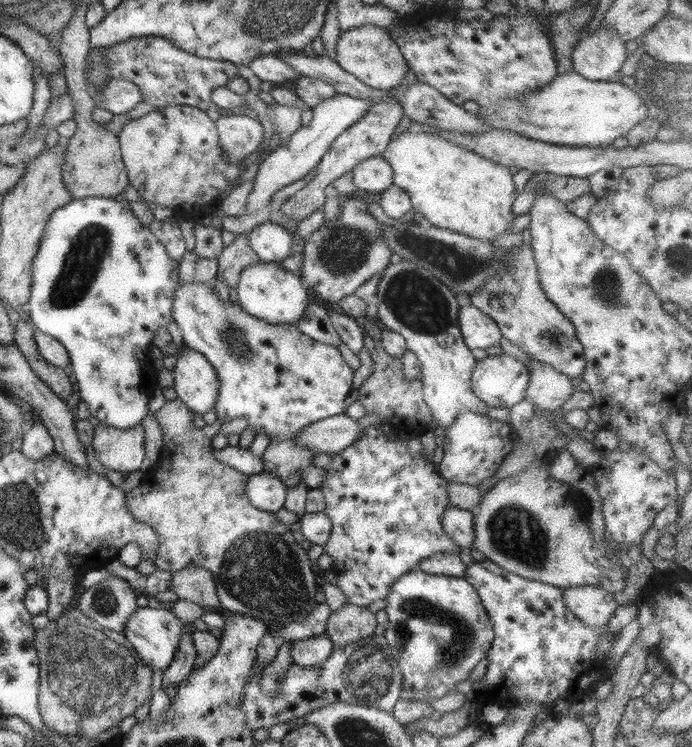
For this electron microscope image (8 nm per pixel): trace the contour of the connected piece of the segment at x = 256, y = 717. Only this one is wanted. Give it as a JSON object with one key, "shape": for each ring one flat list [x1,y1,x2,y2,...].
{"shape":[[375,633,342,648,334,648,322,664,304,666,293,663,282,674,274,696,264,693,260,687,264,669,264,665,260,665,260,672,248,678,244,685,244,699,240,703,242,712,246,714,246,724,252,731,304,717,308,712,336,701,352,700,356,705,392,713,396,702,402,700,403,678,395,664,394,650,383,635]]}

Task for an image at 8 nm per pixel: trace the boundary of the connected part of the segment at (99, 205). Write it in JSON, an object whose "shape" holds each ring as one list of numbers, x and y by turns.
{"shape":[[88,196,78,200,73,198,72,202,68,202,62,208,56,208,49,217,50,220,48,220,48,224,44,228,44,234,42,234,42,240,40,240,38,254,32,260,32,290,30,290,30,298,28,298,25,305,25,310,35,329,52,336,66,348,70,364,74,369,76,386,78,386,79,397,76,400,84,401,91,414,96,416,100,423,120,428,120,430,130,430,130,428,138,426,146,418,146,414,149,413,148,401,150,401,151,394,156,389,156,378,152,378,156,372,154,372,154,368,148,368,148,364,144,363,146,349,152,343,156,332,172,321,174,291,180,285,178,261,174,260,166,252,164,244,156,238,156,235,149,227,142,224,130,208,128,209,122,205,120,198,100,196]]}

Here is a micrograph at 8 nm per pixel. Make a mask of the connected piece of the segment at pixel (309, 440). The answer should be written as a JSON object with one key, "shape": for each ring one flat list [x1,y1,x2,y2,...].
{"shape":[[342,413,306,426,294,441,300,449,307,448,315,454,338,455,357,442,362,430,357,420]]}

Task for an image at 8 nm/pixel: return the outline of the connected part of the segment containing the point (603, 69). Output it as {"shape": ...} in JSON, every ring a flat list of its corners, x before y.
{"shape":[[599,26,596,32,578,41,572,51,573,70,594,82,608,82,630,55,624,40,612,30]]}

